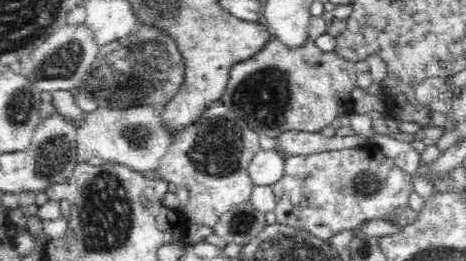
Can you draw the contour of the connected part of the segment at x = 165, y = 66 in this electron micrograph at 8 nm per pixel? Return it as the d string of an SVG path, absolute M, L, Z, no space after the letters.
M136 22L131 31L121 39L101 46L97 63L88 73L79 92L92 98L100 107L131 109L131 107L165 107L177 95L184 79L185 64L177 42L147 25Z

